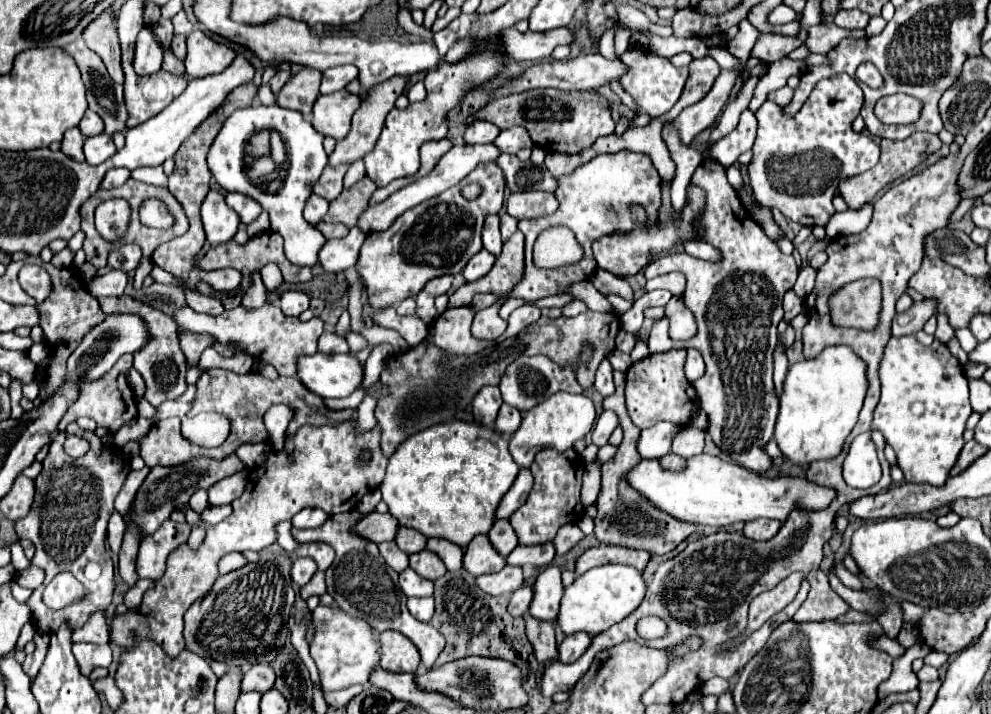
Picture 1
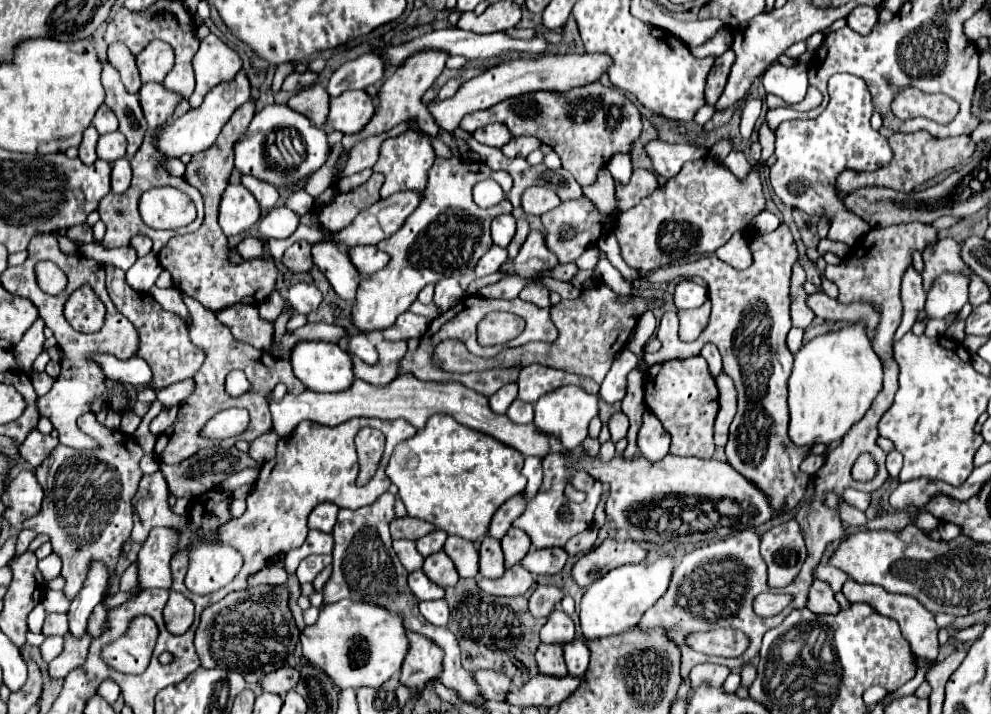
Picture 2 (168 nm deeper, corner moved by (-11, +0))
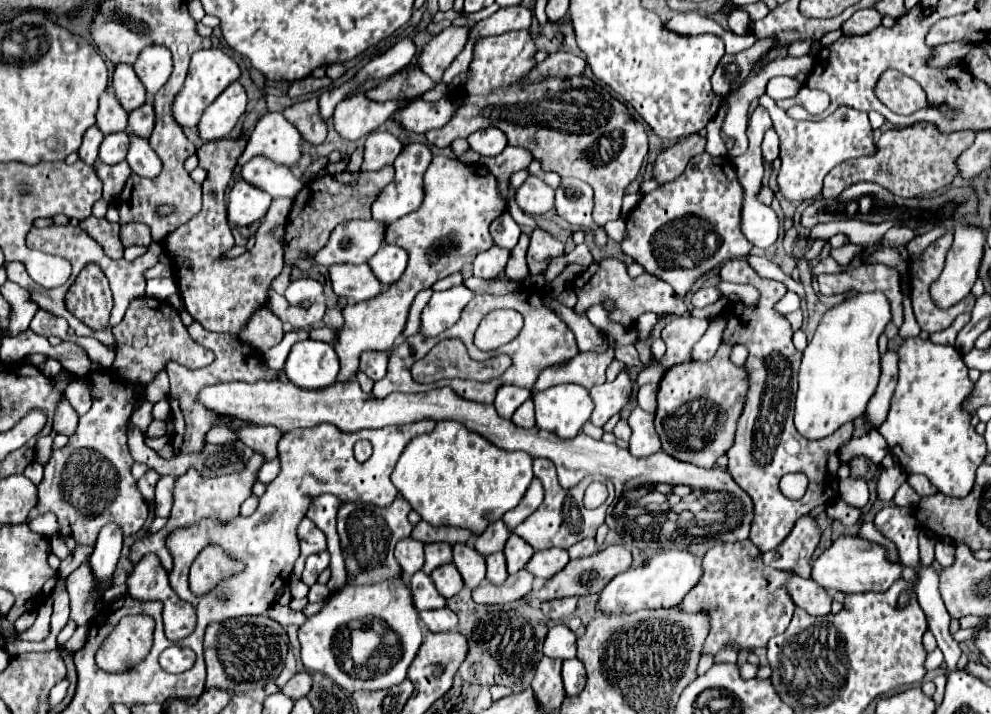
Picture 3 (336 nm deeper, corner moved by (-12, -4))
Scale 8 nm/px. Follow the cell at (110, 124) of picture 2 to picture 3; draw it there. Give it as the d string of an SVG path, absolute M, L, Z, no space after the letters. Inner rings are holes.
M104 92L100 96L100 106L96 114L96 126L102 134L114 134L126 130L126 110L120 106L112 92Z

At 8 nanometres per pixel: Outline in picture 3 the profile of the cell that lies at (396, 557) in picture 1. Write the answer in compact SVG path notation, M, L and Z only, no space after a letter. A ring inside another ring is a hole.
M404 538L396 544L396 560L402 568L402 576L406 580L412 578L414 572L418 572L424 564L424 542L418 542L414 538Z

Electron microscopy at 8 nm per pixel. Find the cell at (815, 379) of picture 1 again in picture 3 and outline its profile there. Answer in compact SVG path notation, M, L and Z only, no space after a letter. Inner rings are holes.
M884 292L856 294L822 316L814 338L804 350L798 378L794 424L804 438L826 438L842 424L864 414L880 378L878 338L890 320L890 302Z

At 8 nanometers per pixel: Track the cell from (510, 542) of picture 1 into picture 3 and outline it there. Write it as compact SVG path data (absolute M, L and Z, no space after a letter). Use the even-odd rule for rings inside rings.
M510 534L508 542L506 542L506 548L504 548L504 554L506 554L506 562L508 562L508 574L516 574L518 570L522 570L528 564L534 550L520 536Z

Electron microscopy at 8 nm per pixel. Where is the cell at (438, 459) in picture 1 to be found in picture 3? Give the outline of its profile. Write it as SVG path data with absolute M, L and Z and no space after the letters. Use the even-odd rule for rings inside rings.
M452 420L438 422L432 434L412 438L392 472L394 486L422 520L432 526L468 528L476 536L520 504L532 478L530 454L506 452Z

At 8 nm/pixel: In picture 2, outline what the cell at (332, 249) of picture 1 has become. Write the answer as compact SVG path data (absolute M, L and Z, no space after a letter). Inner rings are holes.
M355 246L355 250L347 250L347 254L353 266L357 266L357 270L361 272L361 276L373 274L389 262L389 256L377 250L377 246Z

